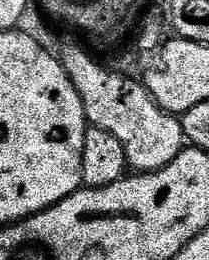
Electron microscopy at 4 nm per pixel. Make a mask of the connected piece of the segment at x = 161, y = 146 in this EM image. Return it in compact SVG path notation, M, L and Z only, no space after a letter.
M77 45L63 46L61 53L59 52L59 60L63 71L67 71L75 91L79 91L79 99L85 108L86 122L94 129L111 131L111 135L115 135L115 139L123 143L123 151L129 160L130 170L137 173L154 173L167 167L171 159L178 157L182 149L186 148L187 142L181 126L181 117L167 112L166 109L161 109L159 103L155 103L155 99L149 93L149 88L140 80L127 78L109 70L105 63L97 62L87 50L80 49Z

